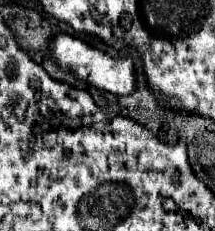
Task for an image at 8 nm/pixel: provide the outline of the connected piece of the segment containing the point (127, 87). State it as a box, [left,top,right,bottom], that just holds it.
[52,34,136,94]

